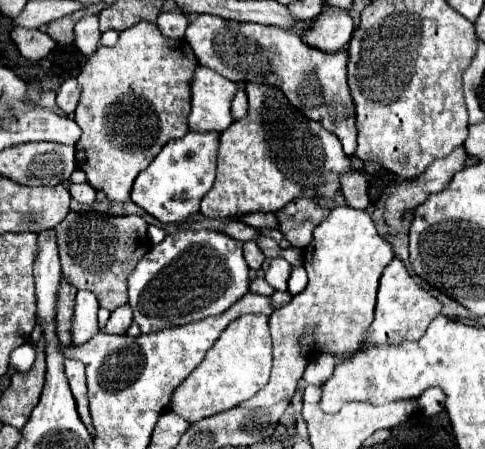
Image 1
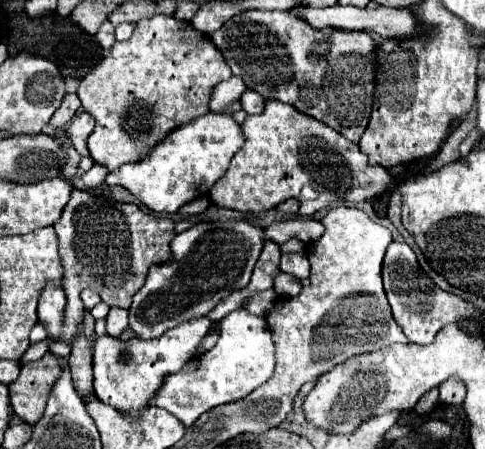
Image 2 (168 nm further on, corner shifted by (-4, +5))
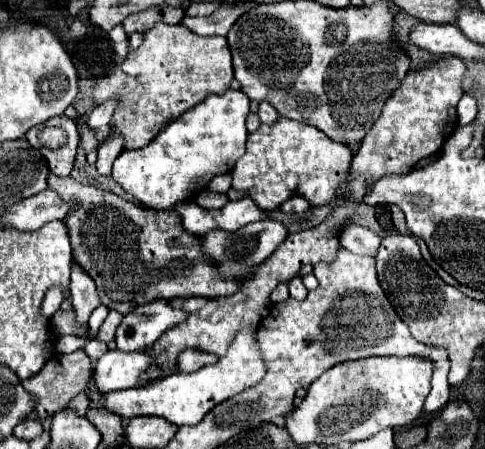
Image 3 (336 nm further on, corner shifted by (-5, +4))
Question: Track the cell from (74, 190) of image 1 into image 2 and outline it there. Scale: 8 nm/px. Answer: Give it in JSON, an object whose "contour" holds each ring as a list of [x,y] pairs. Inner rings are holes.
{"contour":[[[94,165],[88,173],[84,173],[84,175],[82,175],[82,181],[84,181],[86,189],[94,189],[94,187],[98,187],[98,185],[102,185],[102,183],[104,183],[106,175],[108,175],[108,171],[106,171],[104,167]]]}

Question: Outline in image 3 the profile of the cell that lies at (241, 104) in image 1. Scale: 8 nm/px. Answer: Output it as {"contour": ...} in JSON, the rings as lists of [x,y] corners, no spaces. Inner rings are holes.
{"contour":[[[267,102],[259,104],[259,112],[257,114],[259,114],[259,118],[261,118],[263,124],[275,124],[275,120],[279,118],[277,110],[271,104],[267,104]]]}

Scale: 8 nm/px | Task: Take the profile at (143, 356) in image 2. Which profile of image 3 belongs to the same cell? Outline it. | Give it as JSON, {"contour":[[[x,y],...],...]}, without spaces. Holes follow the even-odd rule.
{"contour":[[[111,350],[93,368],[93,382],[99,392],[127,390],[139,386],[139,376],[147,372],[151,356],[147,352]]]}

